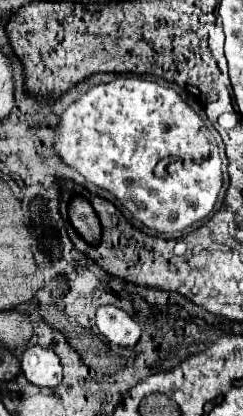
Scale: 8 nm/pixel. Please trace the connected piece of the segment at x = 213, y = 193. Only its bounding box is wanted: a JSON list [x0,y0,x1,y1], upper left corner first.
[53,77,223,233]

